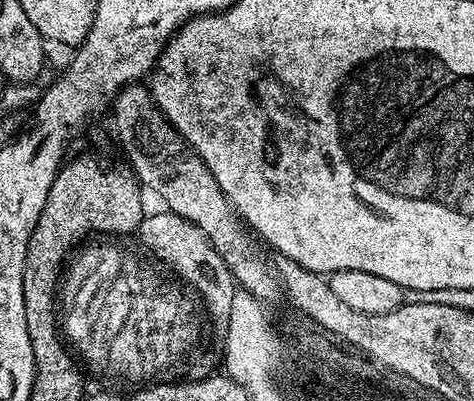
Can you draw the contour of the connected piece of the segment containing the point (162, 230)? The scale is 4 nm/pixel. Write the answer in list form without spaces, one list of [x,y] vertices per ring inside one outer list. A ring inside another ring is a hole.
[[[171,211],[147,214],[136,232],[137,239],[162,263],[176,274],[190,279],[194,276],[194,287],[200,293],[201,304],[218,301],[220,305],[232,303],[238,291],[233,273],[225,260],[218,255],[204,232],[189,220]]]

